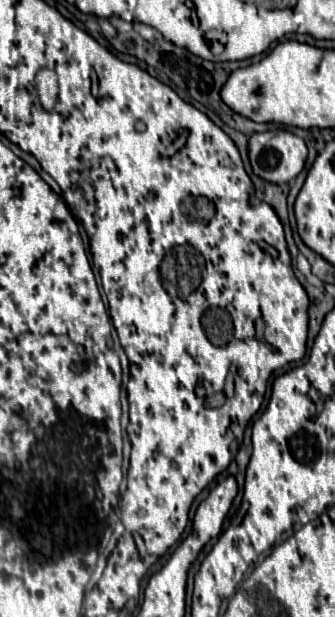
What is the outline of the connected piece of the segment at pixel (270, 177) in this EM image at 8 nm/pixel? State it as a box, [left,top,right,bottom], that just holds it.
[248,131,306,183]

